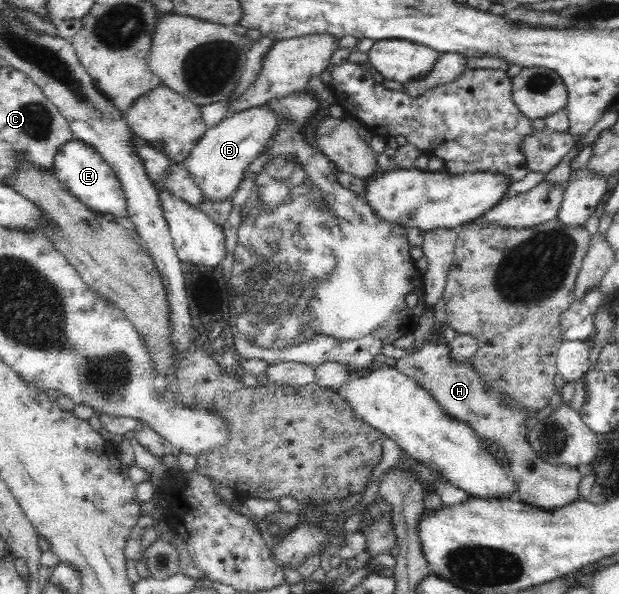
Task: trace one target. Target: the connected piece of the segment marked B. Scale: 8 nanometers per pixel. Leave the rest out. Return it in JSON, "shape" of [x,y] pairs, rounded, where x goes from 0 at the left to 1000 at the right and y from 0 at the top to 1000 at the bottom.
{"shape":[[[412,178],[370,190],[331,221],[296,274],[334,335],[351,340],[373,333],[383,323],[404,276],[435,246],[449,217],[449,200],[451,194],[444,194],[438,180]]]}

